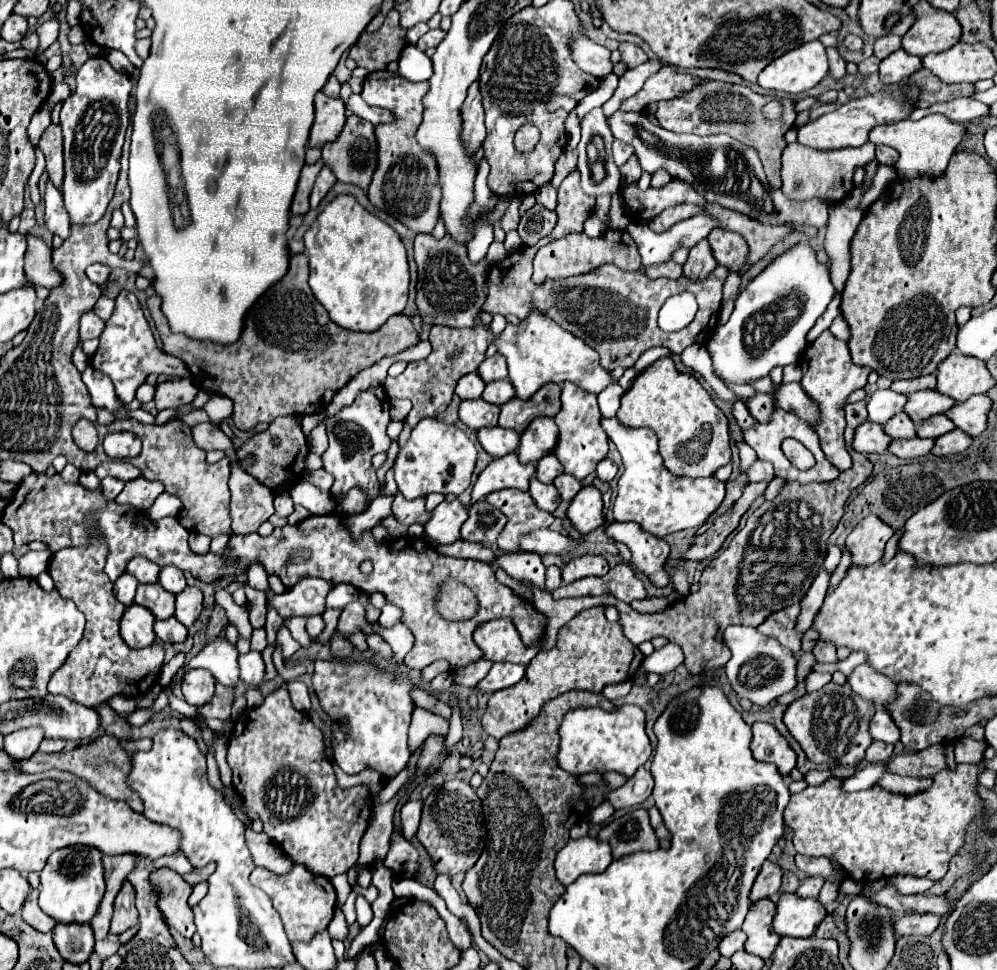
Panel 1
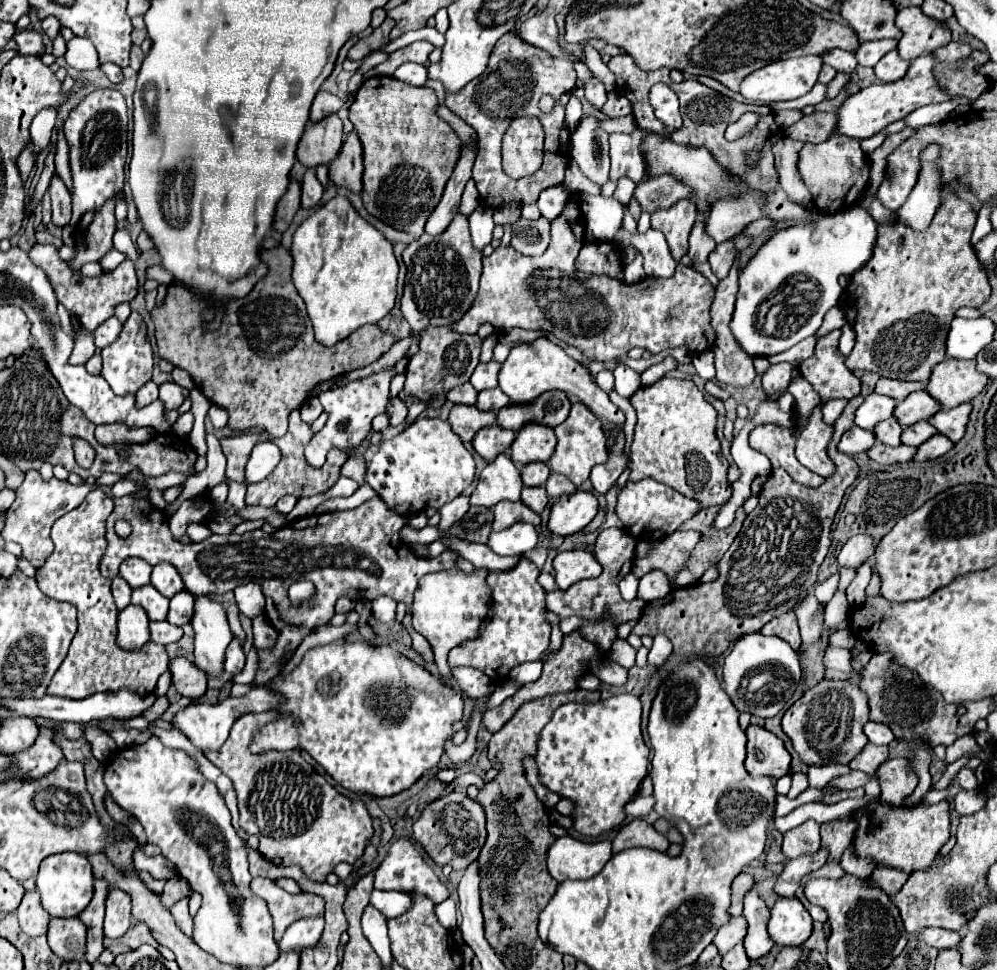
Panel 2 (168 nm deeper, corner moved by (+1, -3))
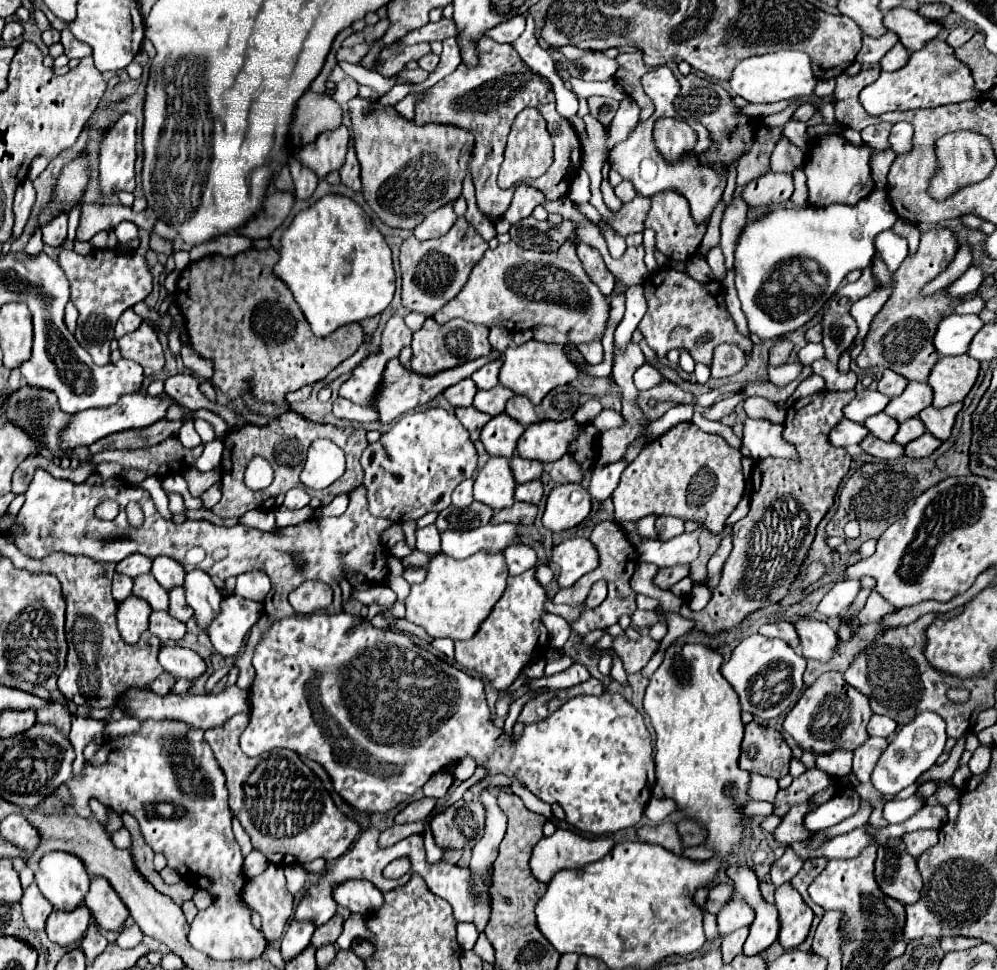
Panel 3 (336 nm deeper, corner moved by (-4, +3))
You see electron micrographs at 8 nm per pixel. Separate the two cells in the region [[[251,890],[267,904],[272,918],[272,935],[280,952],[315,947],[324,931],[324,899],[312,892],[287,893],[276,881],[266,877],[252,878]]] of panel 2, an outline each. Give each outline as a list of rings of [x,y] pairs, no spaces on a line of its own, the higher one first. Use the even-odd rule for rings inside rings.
[[[266,877],[252,878],[251,890],[267,904],[272,918],[272,935],[278,942],[284,931],[298,919],[324,915],[324,899],[312,892],[287,893],[276,881]]]
[[[315,916],[298,919],[286,928],[278,941],[280,952],[315,947],[324,931],[324,917]]]

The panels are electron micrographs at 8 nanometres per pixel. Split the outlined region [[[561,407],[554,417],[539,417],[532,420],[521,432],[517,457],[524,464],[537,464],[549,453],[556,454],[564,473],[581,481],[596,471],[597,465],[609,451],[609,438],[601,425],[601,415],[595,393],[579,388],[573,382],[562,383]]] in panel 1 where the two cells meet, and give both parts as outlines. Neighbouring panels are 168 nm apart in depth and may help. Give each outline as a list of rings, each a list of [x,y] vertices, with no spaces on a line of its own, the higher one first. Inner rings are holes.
[[[569,381],[562,383],[561,388],[561,407],[554,417],[559,435],[553,454],[556,454],[560,460],[564,473],[581,481],[596,471],[602,459],[607,458],[609,438],[601,425],[597,394],[585,391]]]
[[[539,417],[532,420],[521,434],[518,459],[524,464],[537,464],[541,458],[553,453],[559,429],[554,419]]]

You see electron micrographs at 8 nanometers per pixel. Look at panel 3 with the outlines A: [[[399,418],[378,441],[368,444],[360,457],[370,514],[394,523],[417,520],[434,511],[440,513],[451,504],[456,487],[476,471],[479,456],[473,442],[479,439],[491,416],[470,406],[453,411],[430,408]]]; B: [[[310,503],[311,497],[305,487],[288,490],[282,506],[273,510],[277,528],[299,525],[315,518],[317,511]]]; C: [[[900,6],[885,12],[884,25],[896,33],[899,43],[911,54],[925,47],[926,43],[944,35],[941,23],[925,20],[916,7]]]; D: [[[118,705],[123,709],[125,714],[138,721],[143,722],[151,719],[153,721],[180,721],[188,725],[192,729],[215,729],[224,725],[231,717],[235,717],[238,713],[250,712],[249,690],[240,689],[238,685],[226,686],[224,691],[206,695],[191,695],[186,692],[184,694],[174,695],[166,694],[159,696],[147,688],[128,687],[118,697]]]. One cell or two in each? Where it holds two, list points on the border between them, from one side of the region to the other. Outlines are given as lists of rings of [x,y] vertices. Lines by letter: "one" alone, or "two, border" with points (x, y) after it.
A: two, border (451, 411), (462, 426), (473, 441)
B: two, border (283, 503), (285, 507), (291, 509), (308, 505)
C: one
D: one

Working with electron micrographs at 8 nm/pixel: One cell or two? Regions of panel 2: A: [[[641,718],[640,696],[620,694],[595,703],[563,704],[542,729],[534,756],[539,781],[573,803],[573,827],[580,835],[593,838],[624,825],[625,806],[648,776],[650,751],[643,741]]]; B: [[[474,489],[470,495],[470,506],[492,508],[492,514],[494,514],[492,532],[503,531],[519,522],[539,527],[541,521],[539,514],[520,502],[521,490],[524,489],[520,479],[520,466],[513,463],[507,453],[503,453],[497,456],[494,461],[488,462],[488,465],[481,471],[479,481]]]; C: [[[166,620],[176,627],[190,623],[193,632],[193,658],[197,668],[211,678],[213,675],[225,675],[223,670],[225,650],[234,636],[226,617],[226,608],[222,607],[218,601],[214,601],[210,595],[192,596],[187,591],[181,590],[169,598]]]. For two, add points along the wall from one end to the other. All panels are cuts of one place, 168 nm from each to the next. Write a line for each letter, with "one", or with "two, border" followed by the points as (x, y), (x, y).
A: one
B: two, border (519, 501), (501, 500), (492, 508)
C: two, border (194, 596), (189, 616), (190, 622)

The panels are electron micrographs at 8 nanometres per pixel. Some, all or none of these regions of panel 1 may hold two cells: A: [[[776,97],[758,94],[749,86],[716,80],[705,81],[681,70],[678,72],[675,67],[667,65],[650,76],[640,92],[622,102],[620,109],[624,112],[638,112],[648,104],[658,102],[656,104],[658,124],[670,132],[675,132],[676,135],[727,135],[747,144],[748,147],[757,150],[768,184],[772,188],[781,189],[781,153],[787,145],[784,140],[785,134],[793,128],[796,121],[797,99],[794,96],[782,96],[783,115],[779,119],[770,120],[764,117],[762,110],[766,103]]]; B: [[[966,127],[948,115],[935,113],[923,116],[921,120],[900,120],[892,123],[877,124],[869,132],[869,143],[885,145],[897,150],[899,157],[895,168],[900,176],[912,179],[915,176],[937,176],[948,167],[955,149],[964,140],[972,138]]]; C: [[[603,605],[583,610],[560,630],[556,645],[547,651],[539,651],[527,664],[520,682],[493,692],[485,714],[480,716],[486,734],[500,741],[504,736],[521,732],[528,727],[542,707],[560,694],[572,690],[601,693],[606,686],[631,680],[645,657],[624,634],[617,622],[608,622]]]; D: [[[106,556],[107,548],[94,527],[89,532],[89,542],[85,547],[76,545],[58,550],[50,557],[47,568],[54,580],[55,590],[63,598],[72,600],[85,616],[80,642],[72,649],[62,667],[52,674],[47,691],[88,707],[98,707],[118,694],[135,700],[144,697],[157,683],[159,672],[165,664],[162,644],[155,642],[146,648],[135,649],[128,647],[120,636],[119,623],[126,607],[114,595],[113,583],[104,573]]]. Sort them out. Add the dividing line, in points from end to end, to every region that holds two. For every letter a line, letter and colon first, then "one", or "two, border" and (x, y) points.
A: two, border (705, 81), (680, 96), (658, 102)
B: one
C: one
D: one

